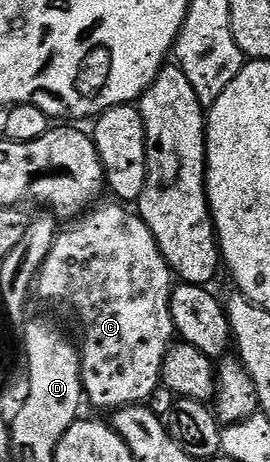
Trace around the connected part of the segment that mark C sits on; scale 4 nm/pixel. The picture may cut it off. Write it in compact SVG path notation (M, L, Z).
M104 202L94 209L78 216L70 225L64 226L55 236L55 244L48 255L42 270L39 273L37 282L37 295L40 295L47 303L56 303L59 307L71 311L73 318L79 322L79 331L83 334L81 342L81 358L83 360L83 393L88 404L100 407L106 413L114 413L120 407L137 407L146 404L147 399L155 395L155 390L160 390L163 363L166 360L168 351L176 342L175 326L173 325L173 313L171 312L171 293L173 290L173 272L171 266L165 261L153 233L149 233L149 225L134 210L120 205L118 202Z

